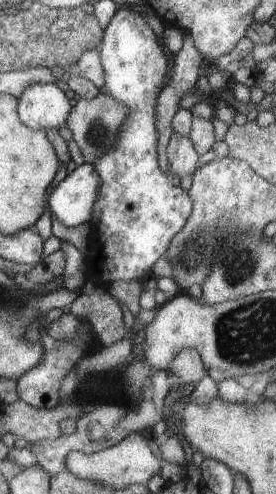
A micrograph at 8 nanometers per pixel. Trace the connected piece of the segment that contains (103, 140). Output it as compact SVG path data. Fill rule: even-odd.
M98 93L92 99L80 97L74 103L74 107L70 109L70 115L66 119L66 127L72 131L72 139L76 141L78 149L80 149L80 153L88 165L92 165L98 157L108 153L118 143L120 127L124 125L126 115L128 115L128 107L120 101L116 101L114 97L106 95L106 93Z

